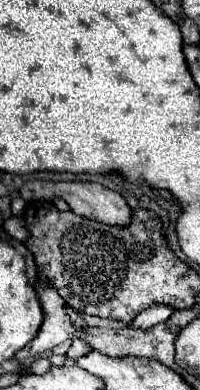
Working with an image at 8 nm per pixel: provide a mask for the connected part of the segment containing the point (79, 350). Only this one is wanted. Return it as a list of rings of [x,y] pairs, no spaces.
[[[73,339],[66,356],[68,358],[78,358],[88,354],[91,350],[91,347],[82,340]]]

